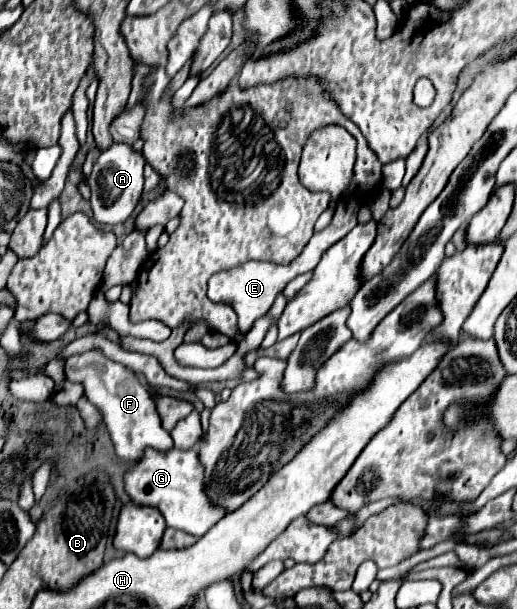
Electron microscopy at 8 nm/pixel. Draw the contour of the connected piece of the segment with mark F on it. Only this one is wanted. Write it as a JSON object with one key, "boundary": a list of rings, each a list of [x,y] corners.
{"boundary":[[[89,350],[85,354],[69,356],[65,364],[65,374],[67,380],[81,382],[85,386],[85,396],[105,416],[105,424],[111,434],[117,456],[127,462],[135,462],[145,450],[145,446],[153,446],[157,450],[167,450],[169,446],[173,446],[169,432],[161,426],[161,418],[155,410],[151,394],[141,386],[135,372],[131,372],[129,368],[109,360],[99,350]]]}

